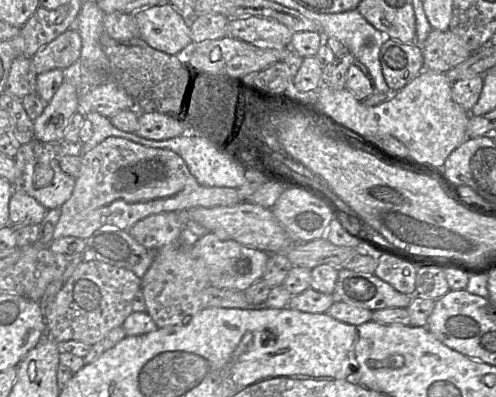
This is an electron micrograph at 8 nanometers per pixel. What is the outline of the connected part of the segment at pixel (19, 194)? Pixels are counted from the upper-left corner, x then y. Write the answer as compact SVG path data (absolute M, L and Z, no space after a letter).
M14 191L9 201L9 225L38 225L46 211L33 197L22 191Z

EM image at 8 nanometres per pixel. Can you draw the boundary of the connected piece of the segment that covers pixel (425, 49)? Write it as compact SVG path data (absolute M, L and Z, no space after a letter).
M432 29L421 47L424 70L445 74L472 54L469 46L449 30Z

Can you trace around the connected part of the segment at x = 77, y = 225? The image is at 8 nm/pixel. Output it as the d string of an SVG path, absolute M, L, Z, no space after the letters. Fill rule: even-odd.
M108 137L95 148L81 155L81 169L75 178L73 192L60 210L52 240L72 236L80 239L90 237L100 228L116 227L129 231L138 221L162 212L179 212L191 207L234 206L241 202L238 190L228 187L201 185L189 171L185 161L177 153L151 148L120 137Z

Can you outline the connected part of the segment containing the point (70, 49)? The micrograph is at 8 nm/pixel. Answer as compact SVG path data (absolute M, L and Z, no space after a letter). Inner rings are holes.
M71 27L33 55L32 69L37 75L52 69L71 71L80 58L81 49L81 36Z

